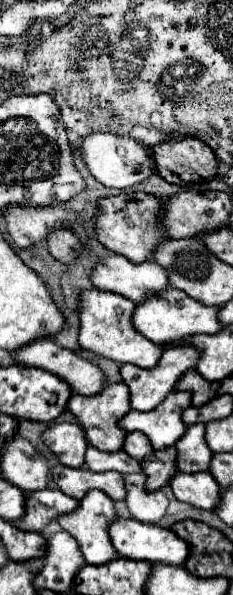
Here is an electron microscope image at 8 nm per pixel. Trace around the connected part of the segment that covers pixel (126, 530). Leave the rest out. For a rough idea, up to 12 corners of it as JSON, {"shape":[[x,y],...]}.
{"shape":[[134,519],[110,525],[116,551],[134,561],[184,565],[188,543]]}

